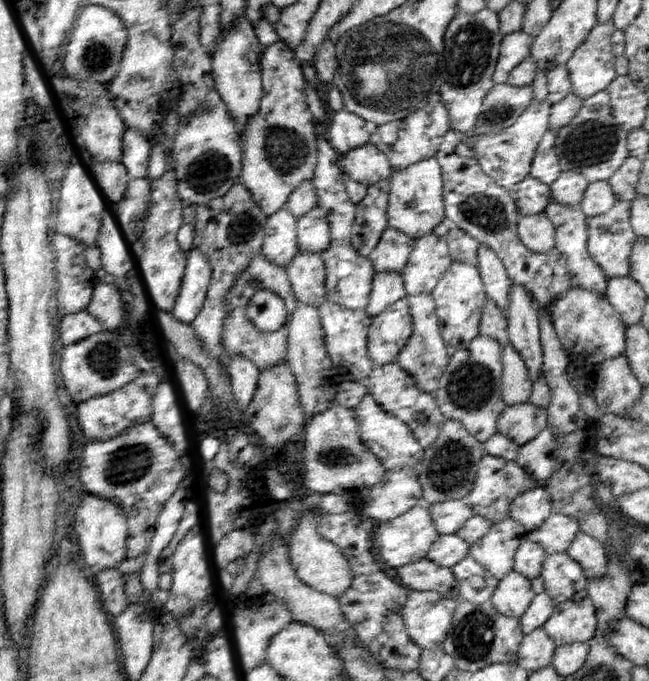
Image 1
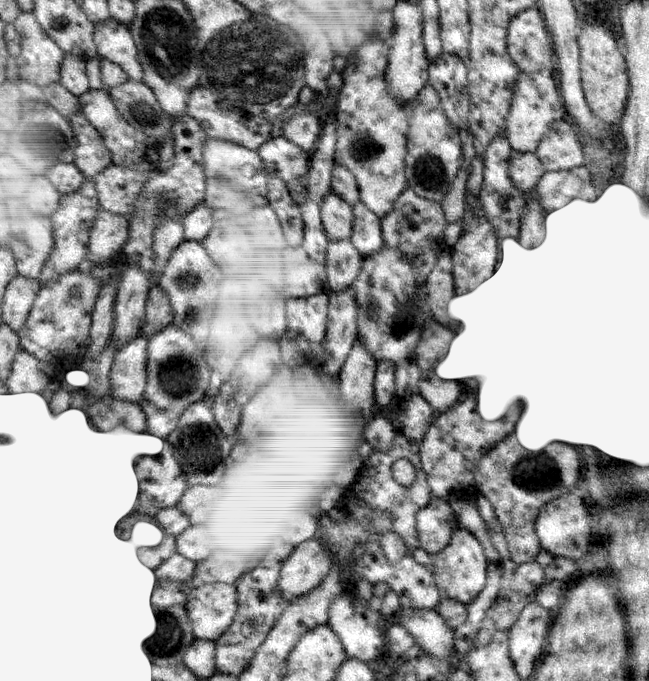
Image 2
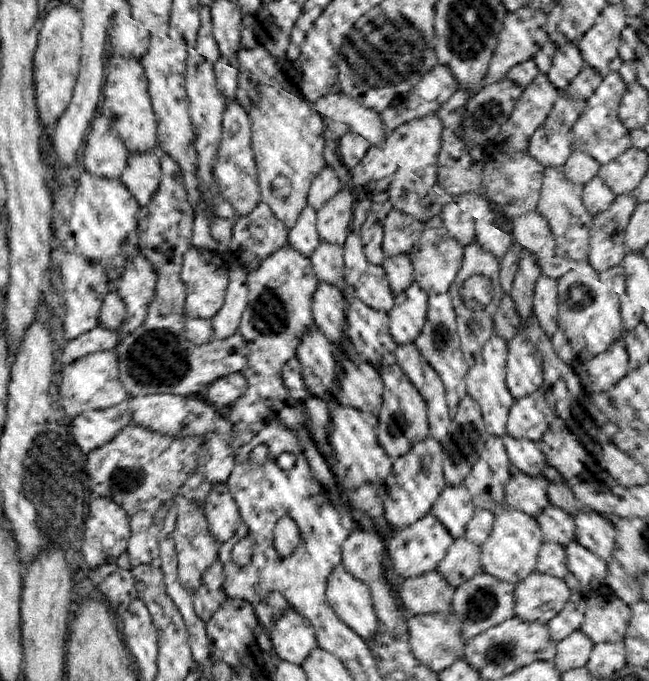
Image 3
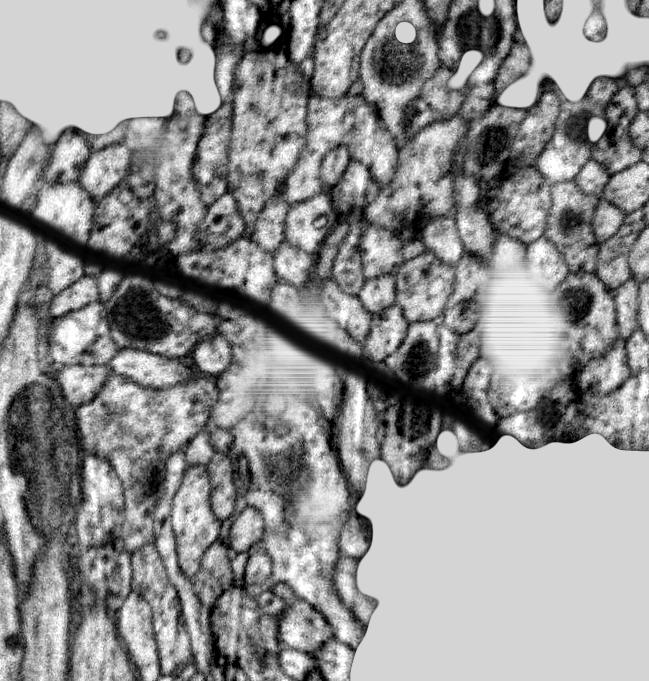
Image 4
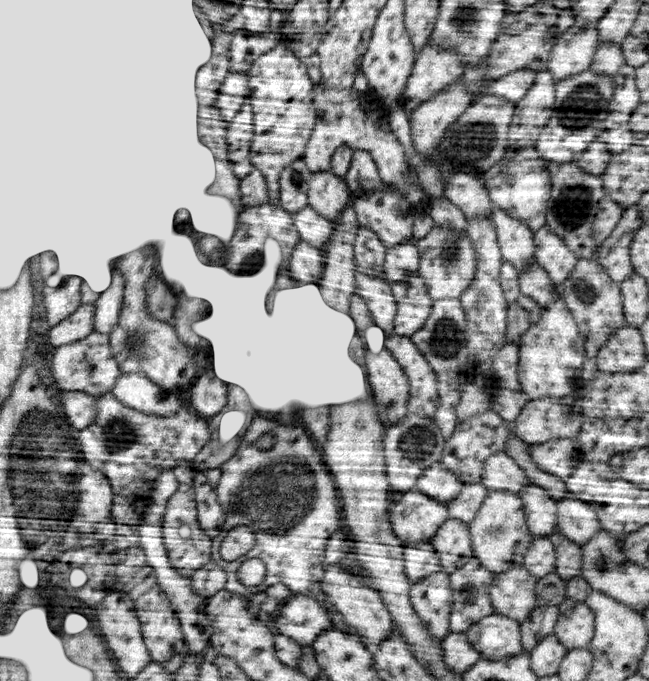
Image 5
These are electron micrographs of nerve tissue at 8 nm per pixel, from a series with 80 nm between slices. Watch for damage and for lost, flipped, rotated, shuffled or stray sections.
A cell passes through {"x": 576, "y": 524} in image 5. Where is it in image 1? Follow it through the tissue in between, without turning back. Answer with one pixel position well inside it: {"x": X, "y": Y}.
{"x": 593, "y": 558}

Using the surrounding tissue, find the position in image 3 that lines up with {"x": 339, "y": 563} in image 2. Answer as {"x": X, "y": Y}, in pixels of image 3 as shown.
{"x": 309, "y": 573}

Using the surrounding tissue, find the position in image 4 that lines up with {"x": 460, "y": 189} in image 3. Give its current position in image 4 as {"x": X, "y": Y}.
{"x": 468, "y": 222}

